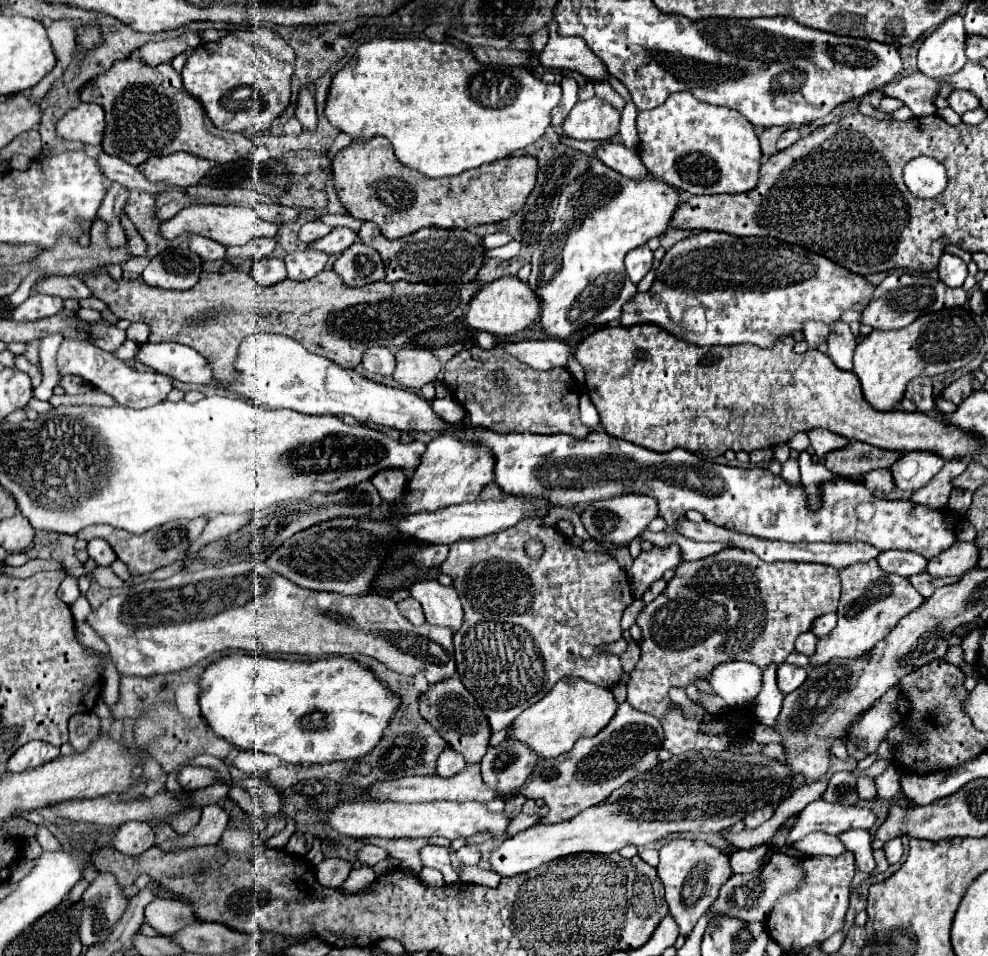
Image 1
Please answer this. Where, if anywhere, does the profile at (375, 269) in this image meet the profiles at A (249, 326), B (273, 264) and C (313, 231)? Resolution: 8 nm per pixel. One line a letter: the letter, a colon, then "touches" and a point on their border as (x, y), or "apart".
A: touches (352, 285)
B: apart
C: apart

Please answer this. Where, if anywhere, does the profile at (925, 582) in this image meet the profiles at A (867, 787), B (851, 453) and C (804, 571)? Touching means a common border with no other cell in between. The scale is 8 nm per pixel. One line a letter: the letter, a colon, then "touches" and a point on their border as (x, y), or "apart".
A: apart
B: apart
C: apart

